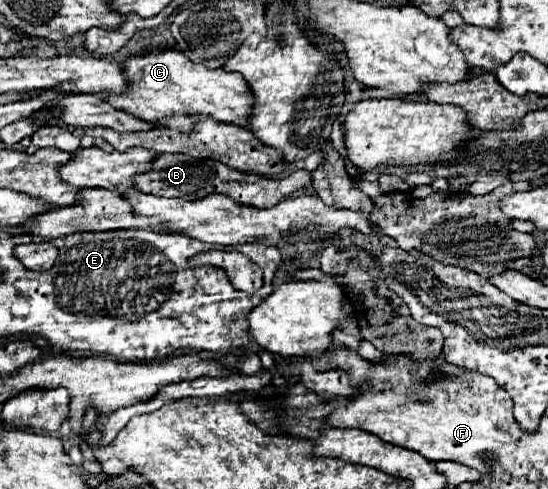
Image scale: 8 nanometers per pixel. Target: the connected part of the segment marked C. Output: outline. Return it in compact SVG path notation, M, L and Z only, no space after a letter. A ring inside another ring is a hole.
M173 48L127 56L121 66L127 90L121 94L107 94L111 98L111 106L117 110L145 122L161 122L175 130L191 130L195 120L189 120L187 116L193 114L247 126L245 114L249 114L249 102L253 102L253 98L249 98L249 86L245 86L245 80L237 72L225 72L223 68L209 70L203 64L191 62L185 54Z

